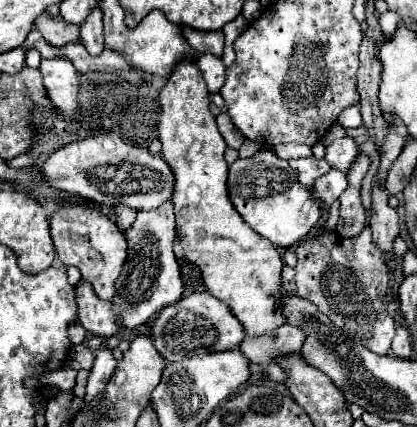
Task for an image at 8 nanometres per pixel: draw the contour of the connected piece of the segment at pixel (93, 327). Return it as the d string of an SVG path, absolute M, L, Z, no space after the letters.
M81 279L75 287L75 299L79 305L79 323L97 337L111 337L121 331L121 319L117 317L111 301L101 301L93 285Z

